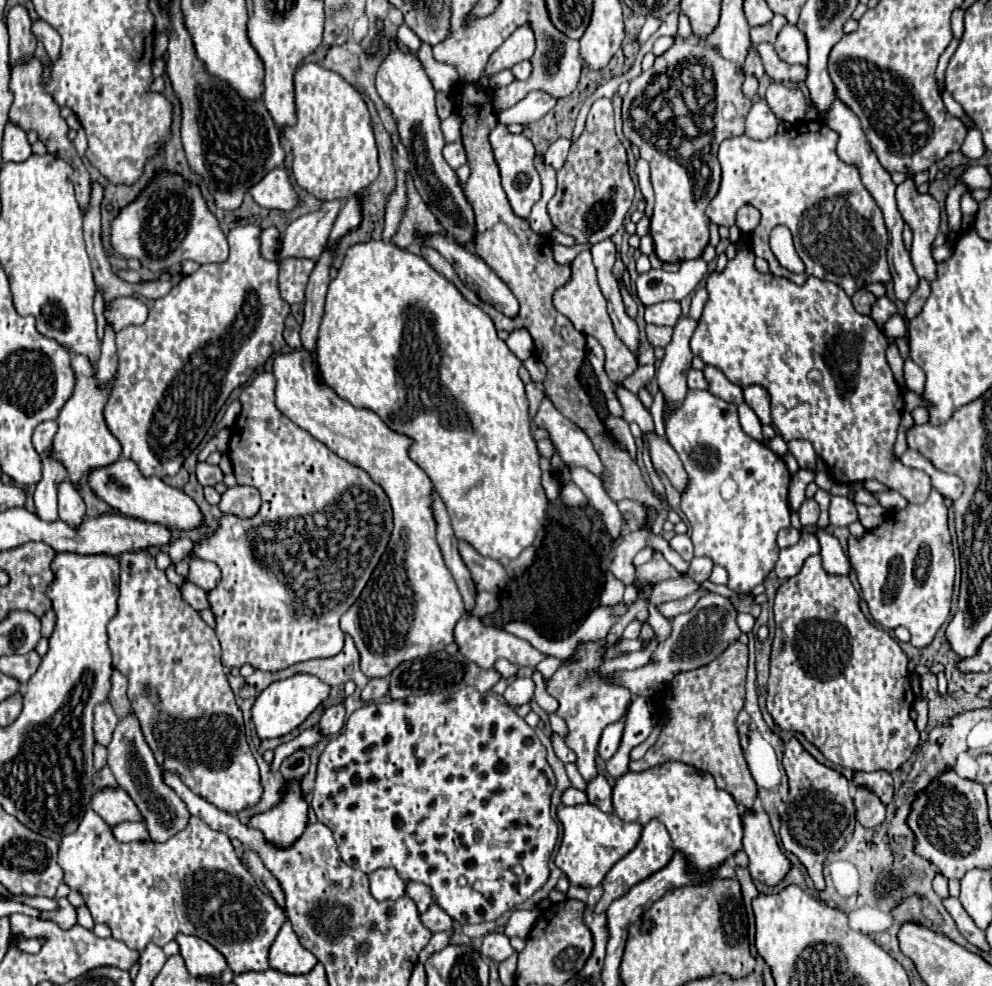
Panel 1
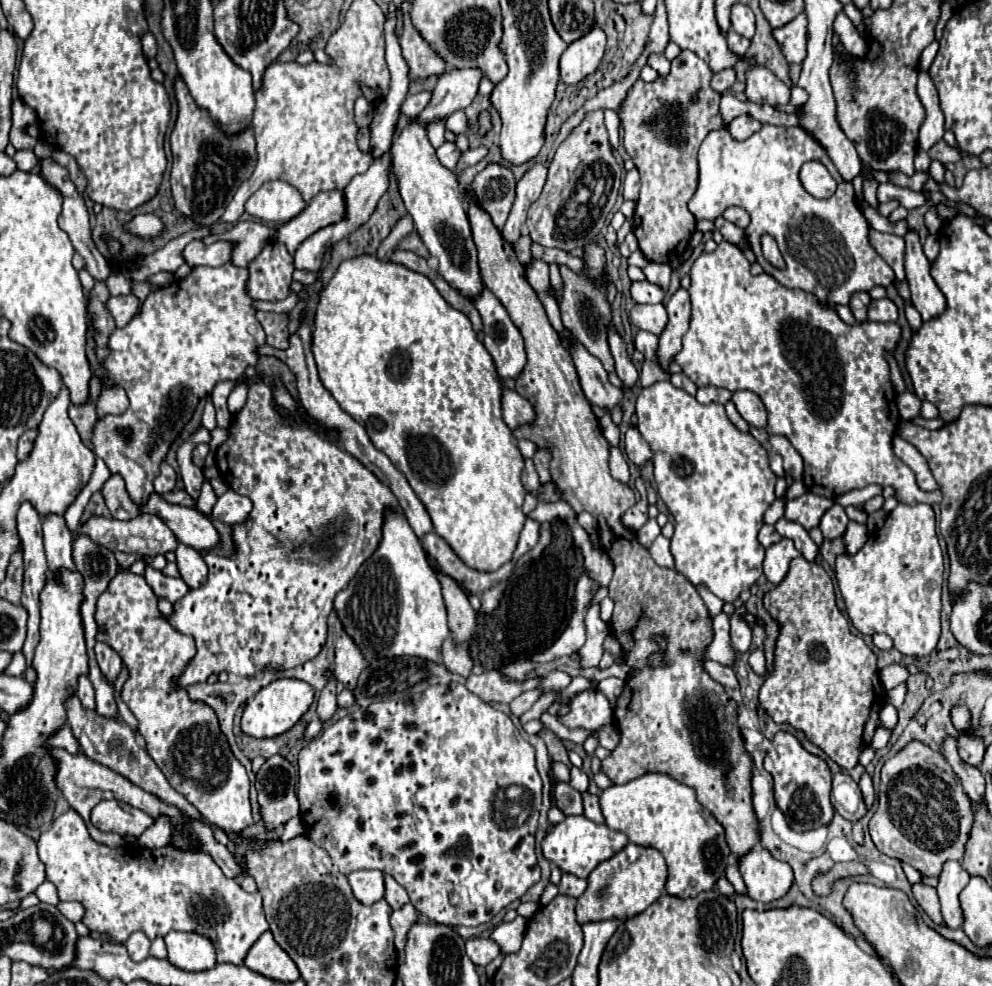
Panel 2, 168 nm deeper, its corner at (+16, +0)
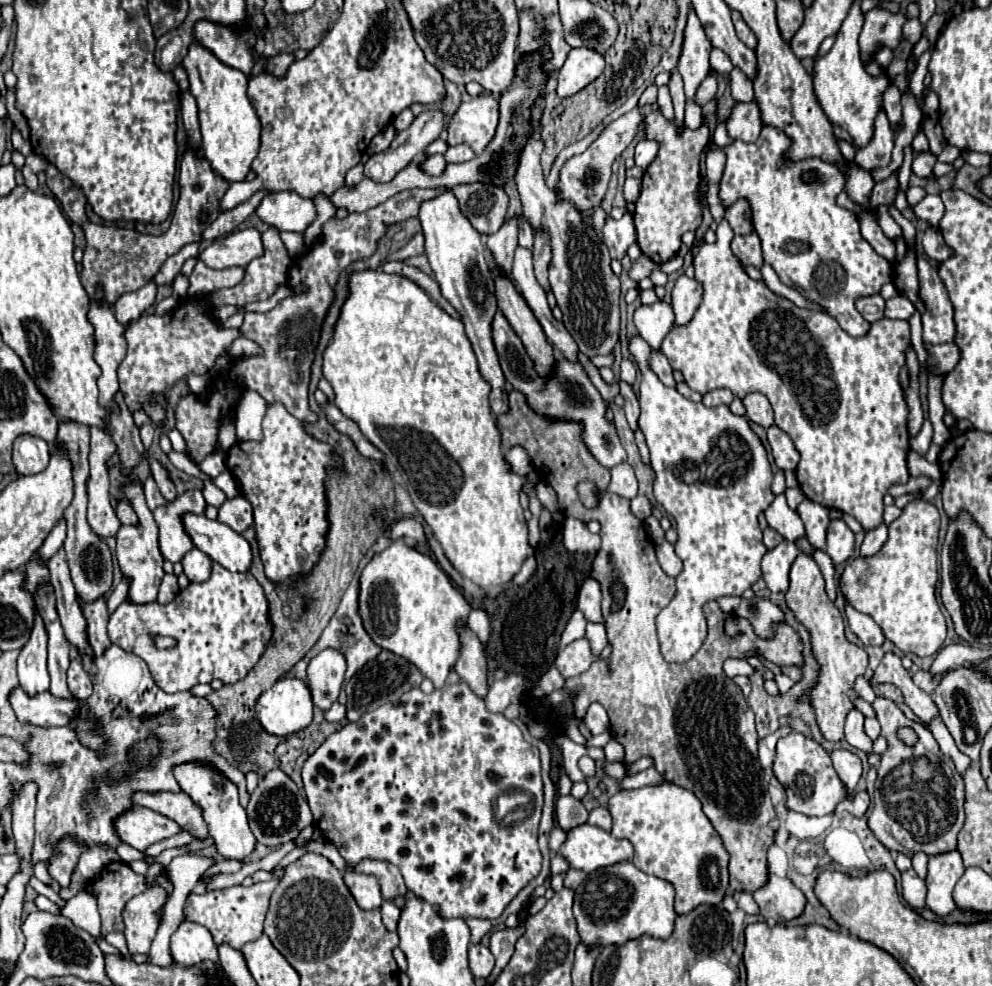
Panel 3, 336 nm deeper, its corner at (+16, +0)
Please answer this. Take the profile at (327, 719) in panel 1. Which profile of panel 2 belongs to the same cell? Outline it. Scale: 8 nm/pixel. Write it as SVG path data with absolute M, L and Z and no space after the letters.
M326 672L324 676L328 678L328 682L318 698L318 716L320 716L320 720L326 722L336 712L336 680L334 680L332 672Z

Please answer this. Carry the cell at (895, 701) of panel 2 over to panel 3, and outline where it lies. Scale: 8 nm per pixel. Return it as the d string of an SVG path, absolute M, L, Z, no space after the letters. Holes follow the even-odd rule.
M886 696L872 702L876 718L886 734L888 750L878 764L874 810L868 818L868 828L890 850L912 858L916 852L938 856L956 850L956 836L964 826L964 780L952 766L952 760L940 754L934 736L920 724L908 720L898 704ZM900 728L912 728L918 736L914 746L898 738Z

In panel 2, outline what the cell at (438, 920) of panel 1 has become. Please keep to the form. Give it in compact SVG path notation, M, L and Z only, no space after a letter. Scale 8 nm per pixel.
M406 904L402 906L400 910L394 910L392 912L392 918L390 918L390 926L394 930L394 946L396 950L404 950L404 944L406 944L406 932L410 930L410 926L416 922L416 910L412 904Z

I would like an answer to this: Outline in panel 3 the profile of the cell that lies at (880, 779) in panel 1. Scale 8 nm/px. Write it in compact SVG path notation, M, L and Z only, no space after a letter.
M858 792L858 794L854 796L854 800L852 800L852 806L854 806L852 814L854 814L854 816L864 816L864 812L868 810L868 804L870 804L868 794L866 794L866 792Z

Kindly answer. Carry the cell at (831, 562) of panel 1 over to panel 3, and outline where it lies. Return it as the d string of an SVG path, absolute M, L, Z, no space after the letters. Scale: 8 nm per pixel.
M778 494L776 500L768 506L768 510L764 514L766 514L768 526L774 528L778 534L782 534L788 542L796 542L796 540L806 536L804 534L804 524L800 520L798 512L792 510L786 504L786 496L784 494Z

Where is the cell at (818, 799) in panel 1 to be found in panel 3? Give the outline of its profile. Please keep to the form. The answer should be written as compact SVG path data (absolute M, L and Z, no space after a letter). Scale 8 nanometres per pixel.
M788 734L780 738L772 768L774 768L774 776L788 794L786 800L788 810L806 816L826 816L834 812L838 802L844 800L844 786L832 768L830 754L818 742L814 742L804 734Z

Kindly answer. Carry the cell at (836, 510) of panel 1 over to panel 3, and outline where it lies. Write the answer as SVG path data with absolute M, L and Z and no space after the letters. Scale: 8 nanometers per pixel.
M840 518L830 520L826 554L832 558L834 564L842 564L852 556L852 550L854 550L854 532L844 524L844 520Z

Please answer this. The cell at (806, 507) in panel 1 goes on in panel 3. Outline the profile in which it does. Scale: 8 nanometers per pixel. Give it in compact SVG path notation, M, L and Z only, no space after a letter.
M808 498L798 506L798 514L806 528L806 538L814 548L824 550L826 548L826 528L830 522L830 510L826 506L820 506Z

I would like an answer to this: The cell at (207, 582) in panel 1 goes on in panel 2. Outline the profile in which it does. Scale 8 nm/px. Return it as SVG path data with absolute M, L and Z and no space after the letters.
M178 544L176 548L176 564L180 570L182 580L190 586L190 588L200 588L206 578L208 578L208 566L202 558L202 554L190 546Z

